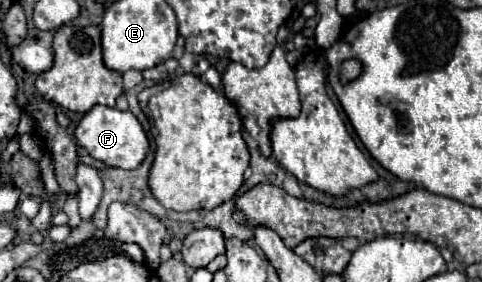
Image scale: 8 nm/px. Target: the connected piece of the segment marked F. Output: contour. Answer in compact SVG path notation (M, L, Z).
M93 106L75 126L77 146L83 148L95 160L105 162L107 166L121 170L135 170L147 158L149 140L139 124L139 120L131 112L121 112L109 106Z

